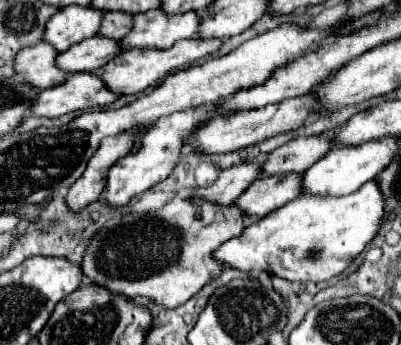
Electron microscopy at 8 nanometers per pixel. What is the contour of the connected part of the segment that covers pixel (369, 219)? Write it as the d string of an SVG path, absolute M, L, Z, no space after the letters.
M375 180L347 196L303 194L249 224L241 236L217 250L217 260L245 272L269 272L291 282L323 282L339 276L375 238L385 212L385 196Z

